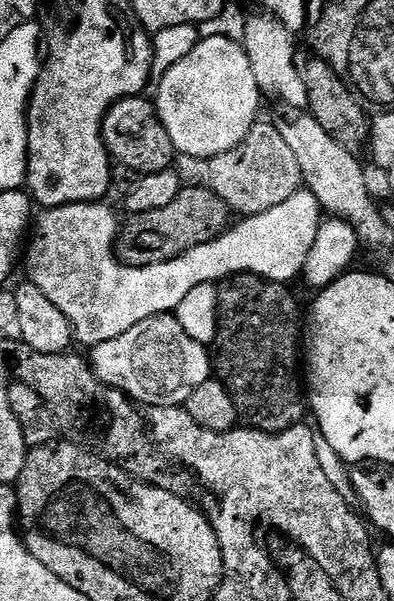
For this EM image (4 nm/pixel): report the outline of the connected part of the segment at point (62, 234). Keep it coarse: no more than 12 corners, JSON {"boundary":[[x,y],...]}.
{"boundary":[[318,198],[243,217],[170,262],[130,266],[104,202],[41,211],[27,279],[77,345],[175,313],[194,286],[292,282]]}

